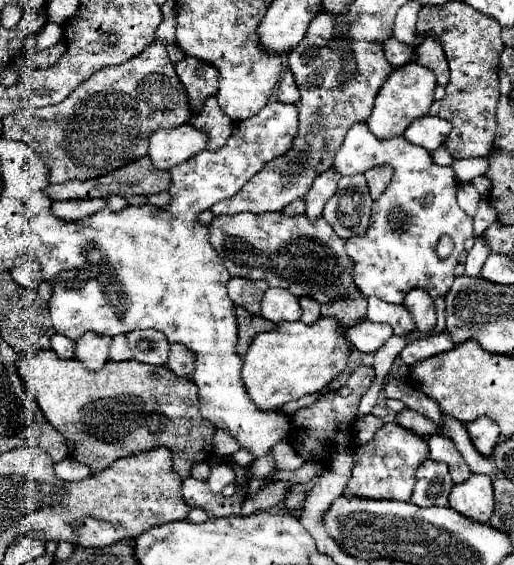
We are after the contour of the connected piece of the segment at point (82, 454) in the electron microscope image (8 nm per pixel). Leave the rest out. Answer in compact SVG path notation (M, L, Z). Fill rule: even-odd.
M51 349L37 351L35 355L25 355L17 363L19 375L23 377L29 393L41 407L45 419L65 435L69 445L69 455L79 463L91 467L93 473L101 473L111 463L121 457L129 457L155 447L167 447L173 453L175 471L181 477L189 477L191 467L201 461L209 461L213 455L213 435L215 427L201 417L197 411L197 387L191 379L173 375L165 365L145 365L139 361L105 363L101 371L89 371L77 359L59 359Z

